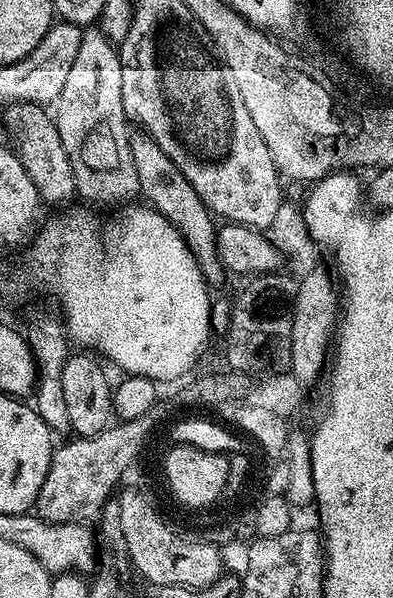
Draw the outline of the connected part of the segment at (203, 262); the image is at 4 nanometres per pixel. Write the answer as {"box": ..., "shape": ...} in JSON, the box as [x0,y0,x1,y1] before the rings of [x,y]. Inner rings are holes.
{"box":[130,132,228,292],"shape":[[[144,132],[135,133],[130,139],[132,148],[133,163],[136,166],[138,188],[141,197],[154,209],[161,212],[166,219],[174,226],[179,227],[182,237],[185,238],[187,246],[194,251],[194,257],[198,260],[198,266],[202,269],[202,275],[211,291],[218,292],[218,289],[228,279],[228,271],[217,253],[212,252],[212,230],[198,214],[207,213],[206,205],[196,196],[196,192],[187,178],[172,163],[172,160],[165,156],[158,144],[151,140]],[[190,214],[194,214],[190,218]]]}

